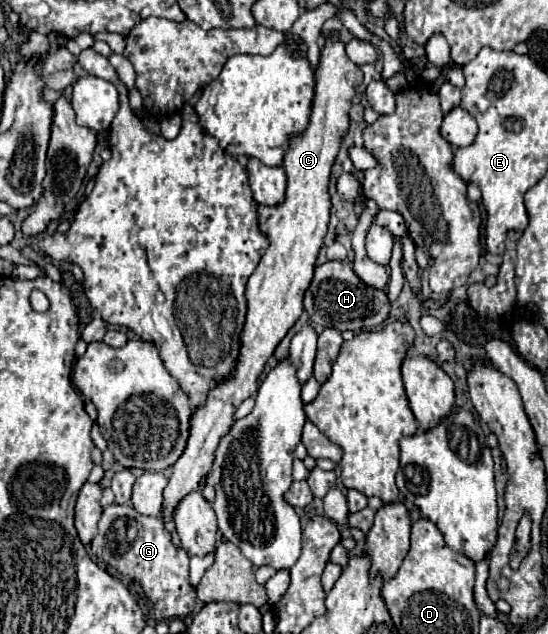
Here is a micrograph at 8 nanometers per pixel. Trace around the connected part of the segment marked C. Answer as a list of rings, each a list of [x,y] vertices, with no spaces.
[[[332,35],[322,49],[320,65],[316,69],[316,97],[312,103],[310,123],[304,133],[292,137],[290,149],[284,155],[282,165],[288,177],[286,201],[276,207],[256,207],[260,231],[266,235],[270,245],[246,285],[248,313],[240,333],[240,353],[234,363],[234,371],[230,377],[216,383],[216,387],[208,391],[204,405],[196,407],[190,415],[190,437],[186,449],[172,465],[172,475],[164,489],[164,503],[160,513],[162,521],[172,521],[174,509],[182,497],[204,489],[206,477],[212,471],[214,451],[220,439],[230,431],[236,407],[256,393],[258,377],[264,371],[266,361],[272,357],[278,343],[286,337],[288,329],[304,311],[304,291],[312,281],[318,251],[330,221],[330,169],[340,151],[342,135],[348,131],[348,109],[352,105],[356,85],[360,83],[362,71],[346,57],[344,43],[338,39],[338,35]]]

